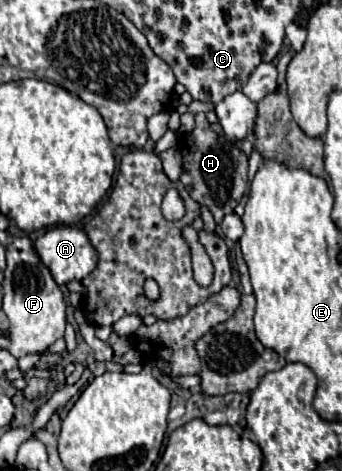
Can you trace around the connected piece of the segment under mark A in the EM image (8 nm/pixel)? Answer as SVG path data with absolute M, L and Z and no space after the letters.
M58 225L58 227L48 229L42 237L36 239L36 251L38 251L42 263L50 269L50 273L58 285L66 285L74 279L78 279L78 281L86 279L96 269L96 263L98 263L96 249L92 247L88 233L76 225Z

